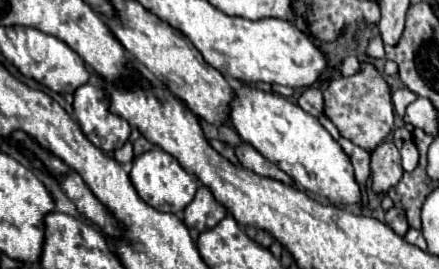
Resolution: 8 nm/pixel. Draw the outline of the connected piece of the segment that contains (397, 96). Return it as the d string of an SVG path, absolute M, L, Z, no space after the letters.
M401 88L401 90L397 90L395 94L393 94L393 104L395 104L395 112L399 114L399 116L403 116L405 114L405 108L411 104L411 102L415 102L419 96L415 96L415 92L411 92L411 90L407 90L407 88Z

